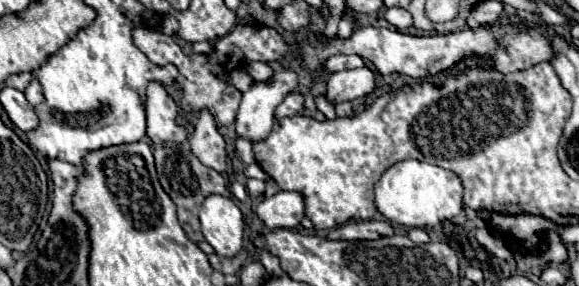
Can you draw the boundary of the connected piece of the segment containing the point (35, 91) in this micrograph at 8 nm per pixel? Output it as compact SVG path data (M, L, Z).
M33 79L31 81L31 85L27 87L27 91L25 91L25 97L27 97L27 101L35 107L35 105L39 105L39 103L43 103L43 91L41 91L41 85L37 83L37 79Z

